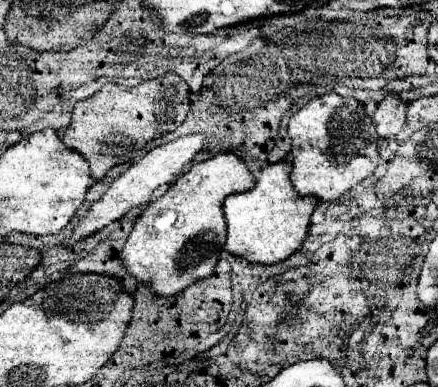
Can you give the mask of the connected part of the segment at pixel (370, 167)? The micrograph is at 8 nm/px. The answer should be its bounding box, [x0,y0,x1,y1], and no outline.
[288,93,378,201]

